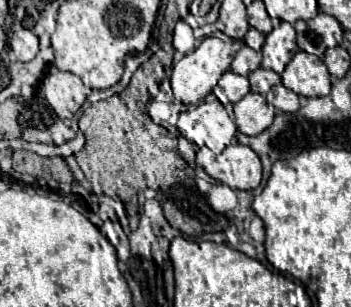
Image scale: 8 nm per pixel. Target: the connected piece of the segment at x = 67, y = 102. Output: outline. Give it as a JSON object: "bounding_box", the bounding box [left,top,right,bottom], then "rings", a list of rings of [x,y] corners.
{"bounding_box":[40,64,86,118],"rings":[[[51,64],[40,84],[40,92],[58,114],[58,118],[72,118],[84,104],[86,92],[84,84],[78,76],[70,72],[62,72]]]}

